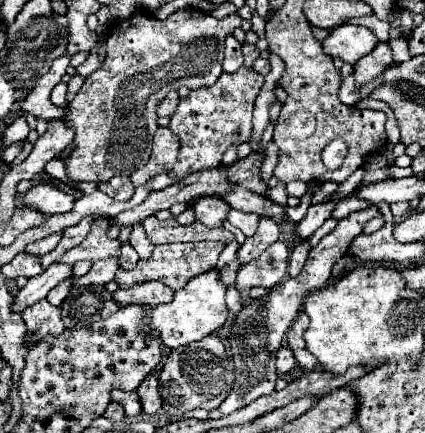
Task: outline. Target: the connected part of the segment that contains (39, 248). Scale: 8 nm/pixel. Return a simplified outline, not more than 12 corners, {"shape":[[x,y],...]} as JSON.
{"shape":[[63,232],[29,244],[25,252],[45,256],[55,250]]}

